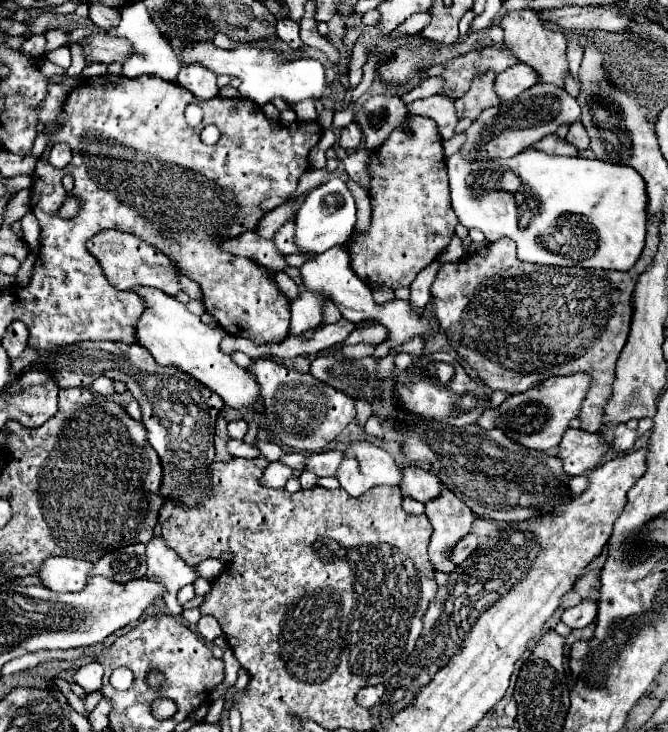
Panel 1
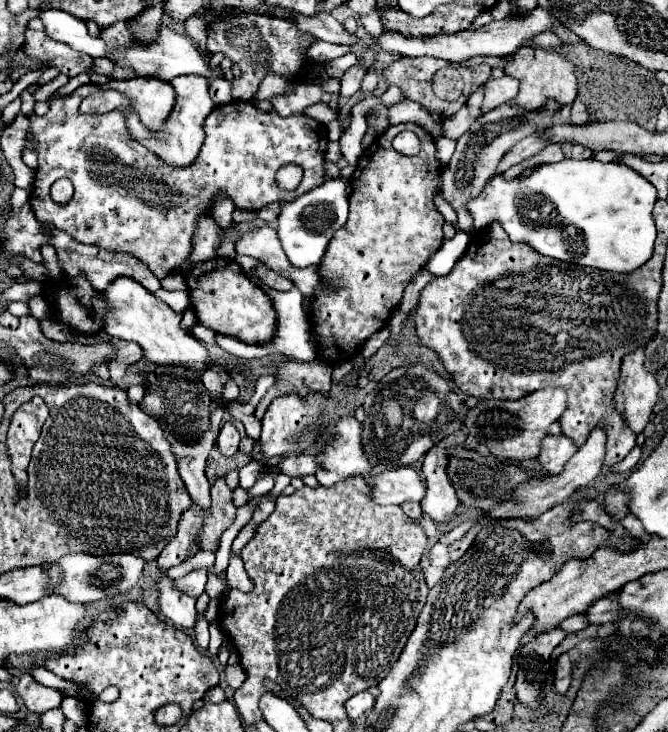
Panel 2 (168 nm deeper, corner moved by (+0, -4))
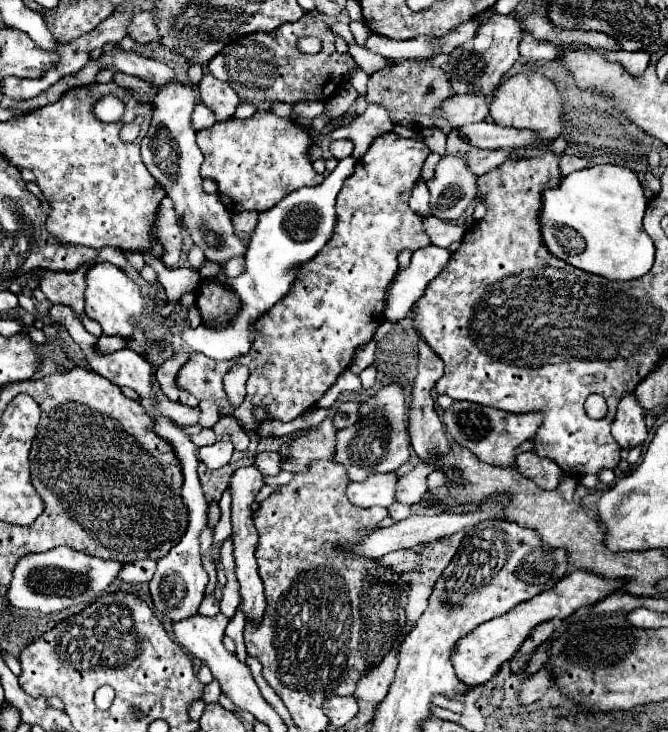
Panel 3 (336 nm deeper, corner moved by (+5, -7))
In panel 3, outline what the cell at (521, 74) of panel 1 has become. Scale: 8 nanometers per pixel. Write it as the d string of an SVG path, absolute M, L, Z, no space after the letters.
M450 95L440 105L442 117L452 127L462 127L466 123L478 123L488 117L490 99L482 99L482 95Z

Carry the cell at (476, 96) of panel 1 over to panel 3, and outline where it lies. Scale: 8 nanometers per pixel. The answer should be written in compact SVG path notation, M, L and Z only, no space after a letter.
M434 127L422 129L420 135L422 135L422 141L426 141L426 145L432 153L438 153L438 155L446 153L446 135L440 129L434 129Z

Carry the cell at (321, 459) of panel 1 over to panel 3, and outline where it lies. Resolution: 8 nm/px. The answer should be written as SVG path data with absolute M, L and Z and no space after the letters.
M264 451L264 453L256 455L254 465L258 467L258 471L262 471L262 475L276 475L280 471L282 459L276 451Z

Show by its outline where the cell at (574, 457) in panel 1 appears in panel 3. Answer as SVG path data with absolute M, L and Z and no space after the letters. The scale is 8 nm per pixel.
M532 451L520 453L516 457L516 469L522 471L524 477L534 479L534 483L542 489L556 489L560 477L562 477L562 469L558 465L554 465L554 461L538 457Z

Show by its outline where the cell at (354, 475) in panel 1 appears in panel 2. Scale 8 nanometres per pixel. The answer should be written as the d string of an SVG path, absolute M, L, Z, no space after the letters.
M343 416L339 420L333 444L323 450L321 470L323 472L315 474L321 486L335 486L349 476L363 476L363 480L369 484L373 464L367 460L363 448L361 424L353 416Z

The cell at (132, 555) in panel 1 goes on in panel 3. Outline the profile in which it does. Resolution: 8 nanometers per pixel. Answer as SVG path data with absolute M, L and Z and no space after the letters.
M56 547L46 553L28 553L20 557L14 577L8 585L8 603L16 609L34 609L40 613L58 613L78 603L92 603L106 593L108 585L118 577L118 561L98 559L74 551L70 547Z

